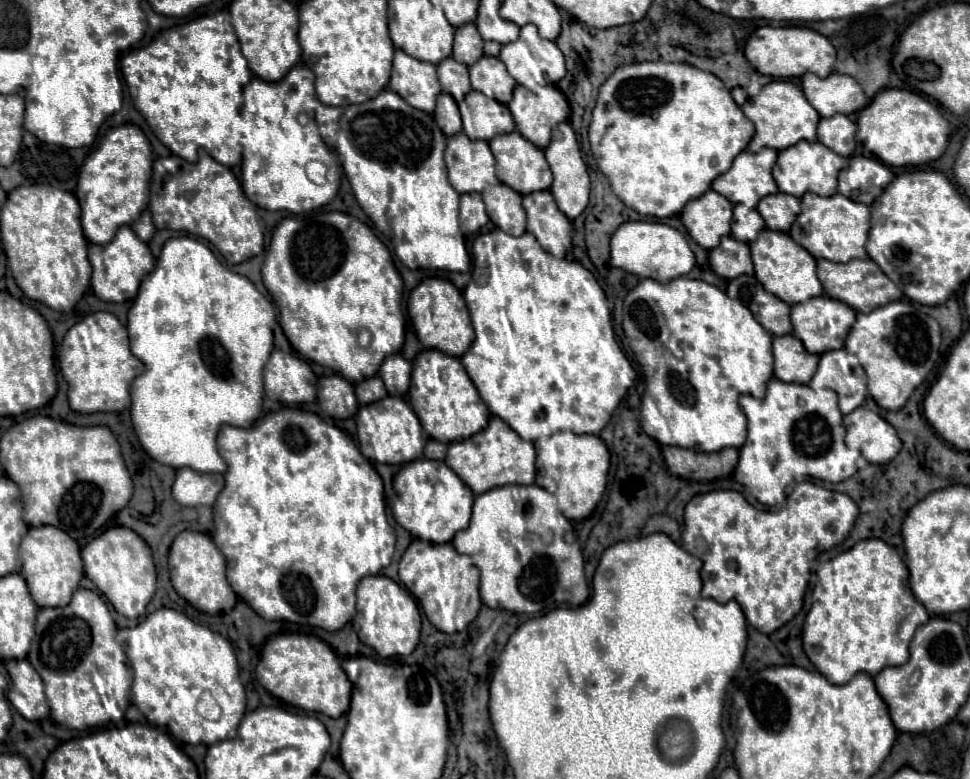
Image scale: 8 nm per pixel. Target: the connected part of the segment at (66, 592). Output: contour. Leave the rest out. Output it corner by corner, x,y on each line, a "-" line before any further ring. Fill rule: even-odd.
55,526
29,528
23,544
19,546
19,558
23,564
21,576
27,580
31,598
39,608
63,608
71,602
71,594
83,578
83,562
76,540

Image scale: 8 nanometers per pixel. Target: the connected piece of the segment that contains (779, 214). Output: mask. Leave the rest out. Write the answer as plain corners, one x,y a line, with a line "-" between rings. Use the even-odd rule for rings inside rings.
771,194
771,196
765,196
757,210
759,214
763,216
767,228
771,230
777,230
777,232
789,232
791,224
795,222
797,214
799,214
799,198
791,196
791,194

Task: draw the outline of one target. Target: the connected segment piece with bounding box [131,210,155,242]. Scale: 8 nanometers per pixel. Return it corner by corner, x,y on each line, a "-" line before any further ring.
147,210
141,214
141,218
139,218
131,228
133,228
133,232
135,232
143,242
149,242
151,236
155,234
155,226
153,226
151,214
149,214

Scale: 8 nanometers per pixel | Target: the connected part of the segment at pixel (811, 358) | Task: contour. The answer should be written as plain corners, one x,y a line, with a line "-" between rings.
791,334
773,338
773,358
775,378
795,384
809,384
819,364
819,356
809,354
801,340

